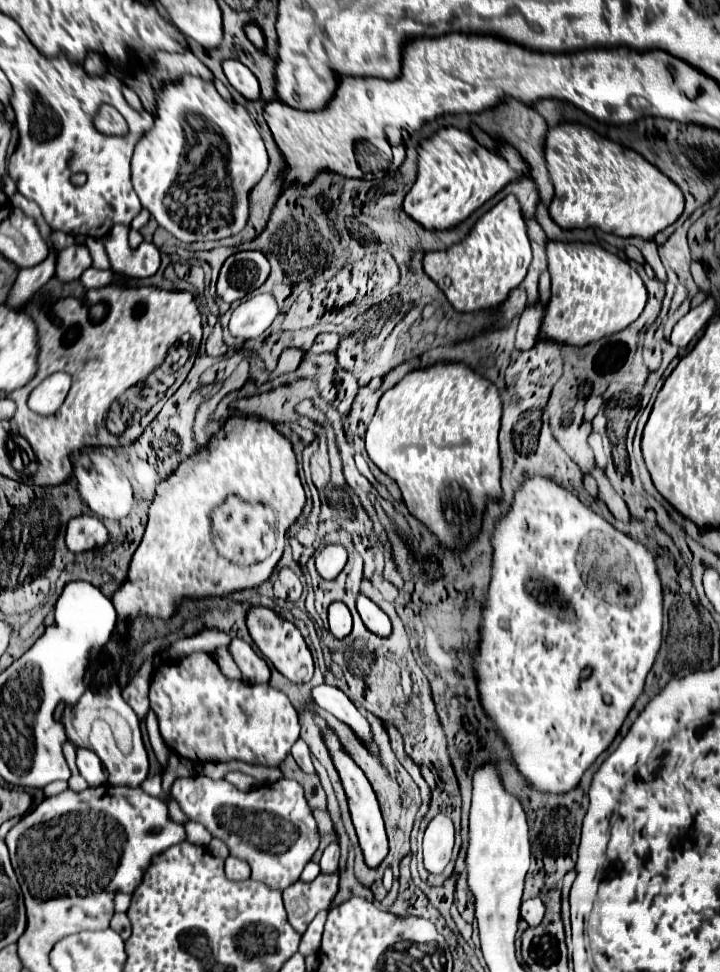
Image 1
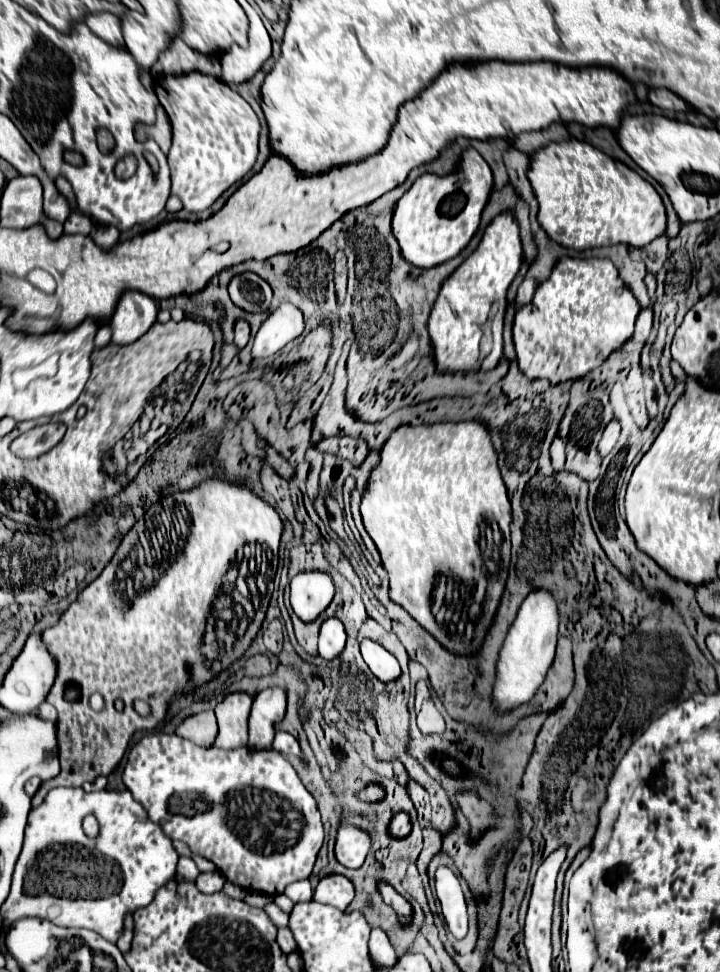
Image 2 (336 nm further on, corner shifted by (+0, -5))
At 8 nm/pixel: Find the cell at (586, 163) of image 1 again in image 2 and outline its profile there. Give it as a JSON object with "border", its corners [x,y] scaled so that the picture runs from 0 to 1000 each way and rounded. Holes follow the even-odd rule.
{"border":[[[790,142],[746,154],[732,183],[749,208],[749,230],[785,255],[815,257],[863,249],[893,255],[926,237],[924,210],[913,195],[865,167],[810,144]]]}

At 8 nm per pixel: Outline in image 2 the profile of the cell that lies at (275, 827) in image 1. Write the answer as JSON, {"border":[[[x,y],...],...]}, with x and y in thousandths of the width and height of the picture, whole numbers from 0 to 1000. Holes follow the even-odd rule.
{"border":[[[204,755],[179,774],[171,805],[238,864],[263,868],[268,879],[293,885],[318,907],[346,918],[393,920],[399,909],[429,903],[435,895],[449,868],[446,840],[410,790],[385,772],[279,770],[243,755]]]}

